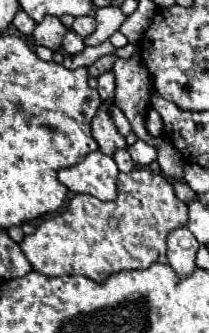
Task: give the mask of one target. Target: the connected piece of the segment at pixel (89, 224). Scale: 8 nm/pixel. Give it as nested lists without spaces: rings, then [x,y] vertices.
[[[135,168],[133,172],[125,174],[119,172],[119,188],[117,198],[113,202],[101,202],[91,194],[75,194],[73,200],[67,204],[67,210],[45,218],[37,232],[25,236],[19,244],[27,260],[31,262],[33,270],[45,276],[63,276],[63,274],[83,274],[95,282],[103,282],[109,274],[117,274],[123,270],[145,270],[157,262],[159,252],[165,252],[165,238],[173,228],[187,224],[187,204],[181,202],[171,182],[163,174],[155,174],[145,168]]]

